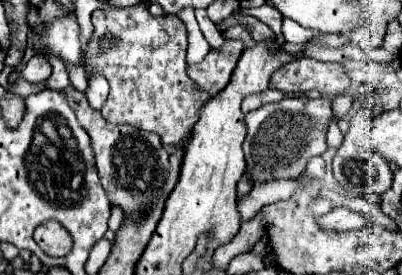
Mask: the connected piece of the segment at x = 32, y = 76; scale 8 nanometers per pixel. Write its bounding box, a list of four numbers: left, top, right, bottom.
[21,56,51,82]

